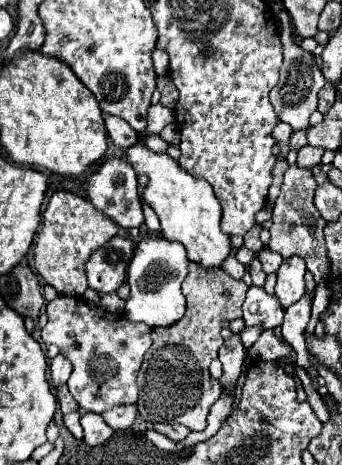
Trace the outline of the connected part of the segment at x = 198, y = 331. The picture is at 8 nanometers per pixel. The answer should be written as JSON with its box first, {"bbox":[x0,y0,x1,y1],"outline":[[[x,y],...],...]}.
{"bbox":[136,261,248,431],"outline":[[[194,261],[188,263],[188,275],[182,283],[182,293],[186,297],[186,313],[180,321],[176,321],[170,327],[156,327],[152,329],[152,347],[146,351],[142,367],[138,371],[138,389],[140,397],[136,403],[136,409],[140,417],[148,423],[180,423],[186,425],[190,431],[204,431],[206,429],[206,417],[210,413],[210,407],[220,399],[220,383],[210,375],[208,367],[212,359],[218,357],[218,349],[224,343],[220,331],[222,323],[234,321],[242,317],[242,301],[248,291],[248,285],[244,281],[232,279],[222,269],[206,269]]]}

